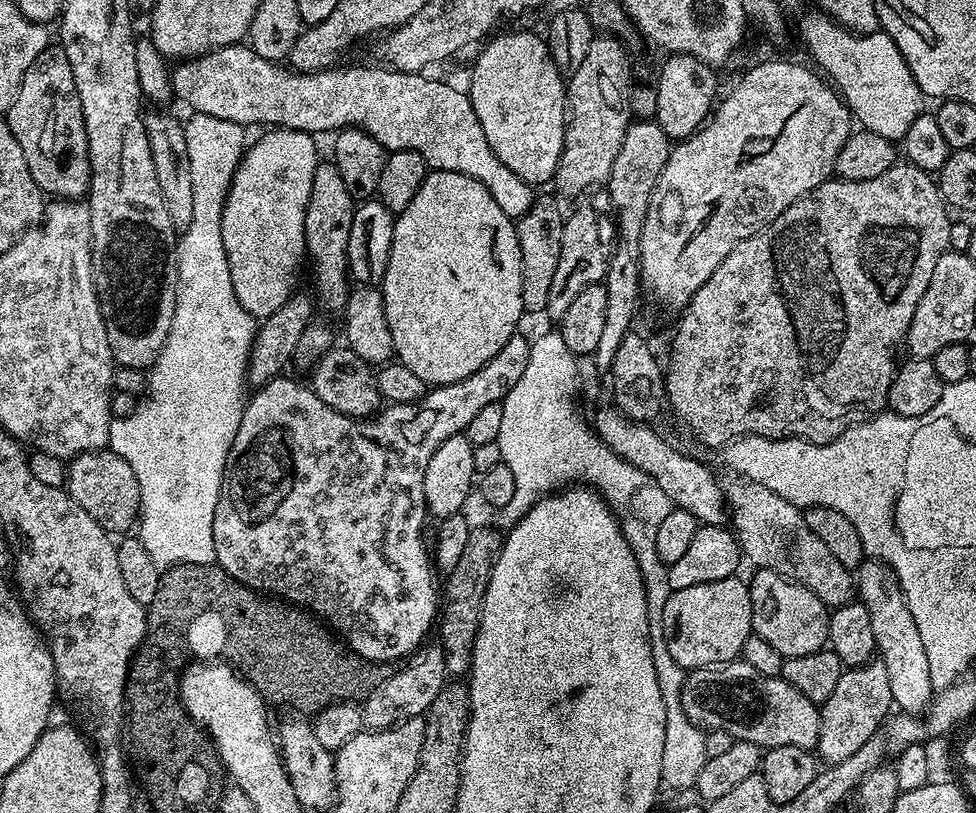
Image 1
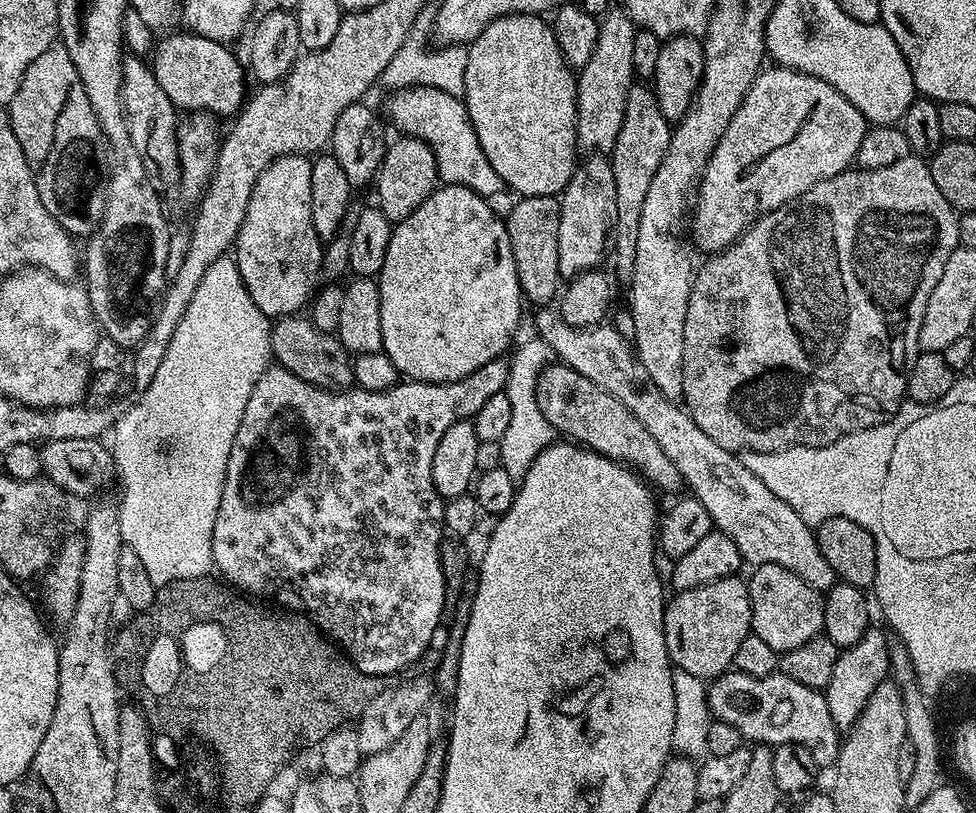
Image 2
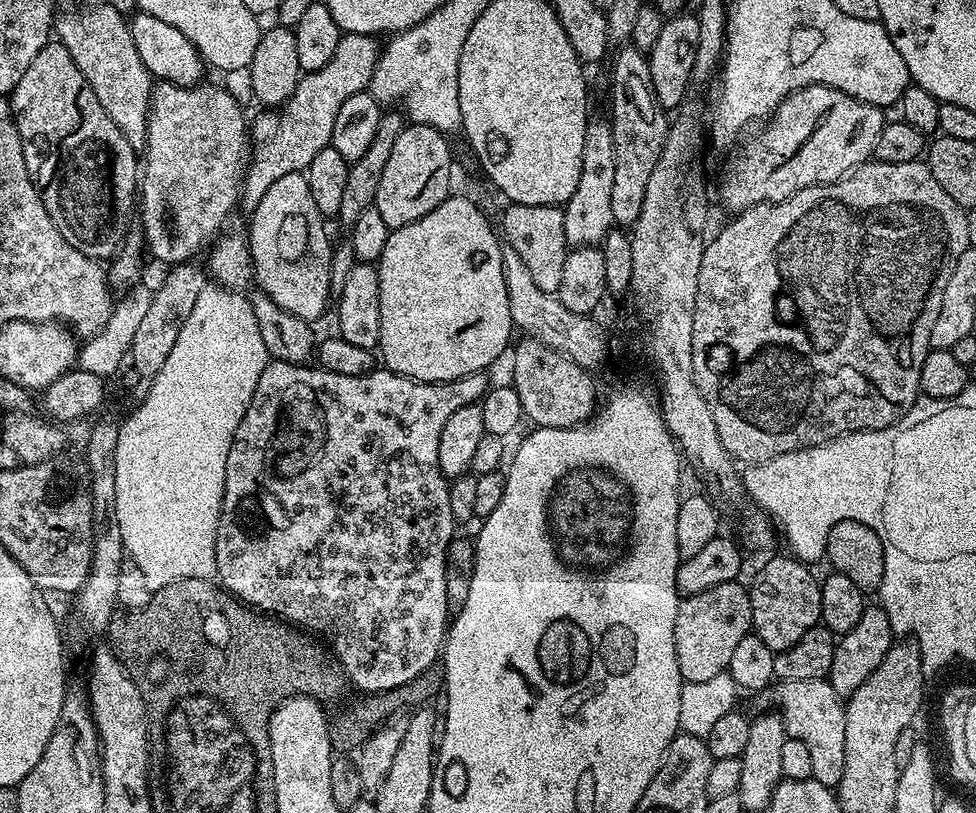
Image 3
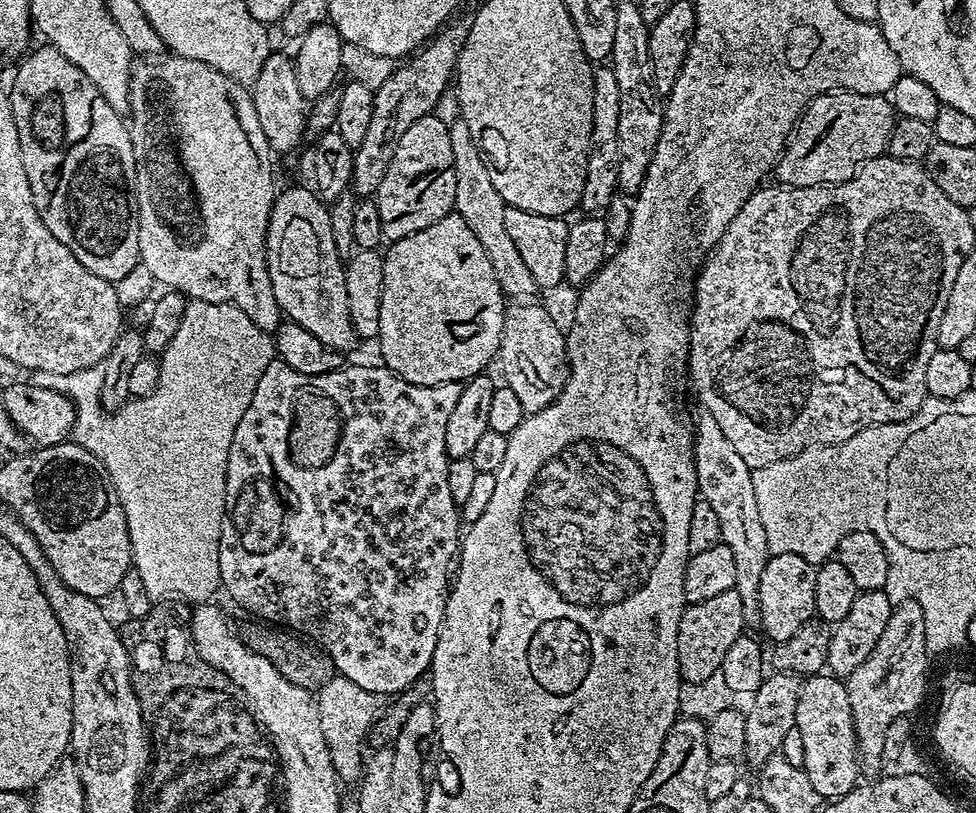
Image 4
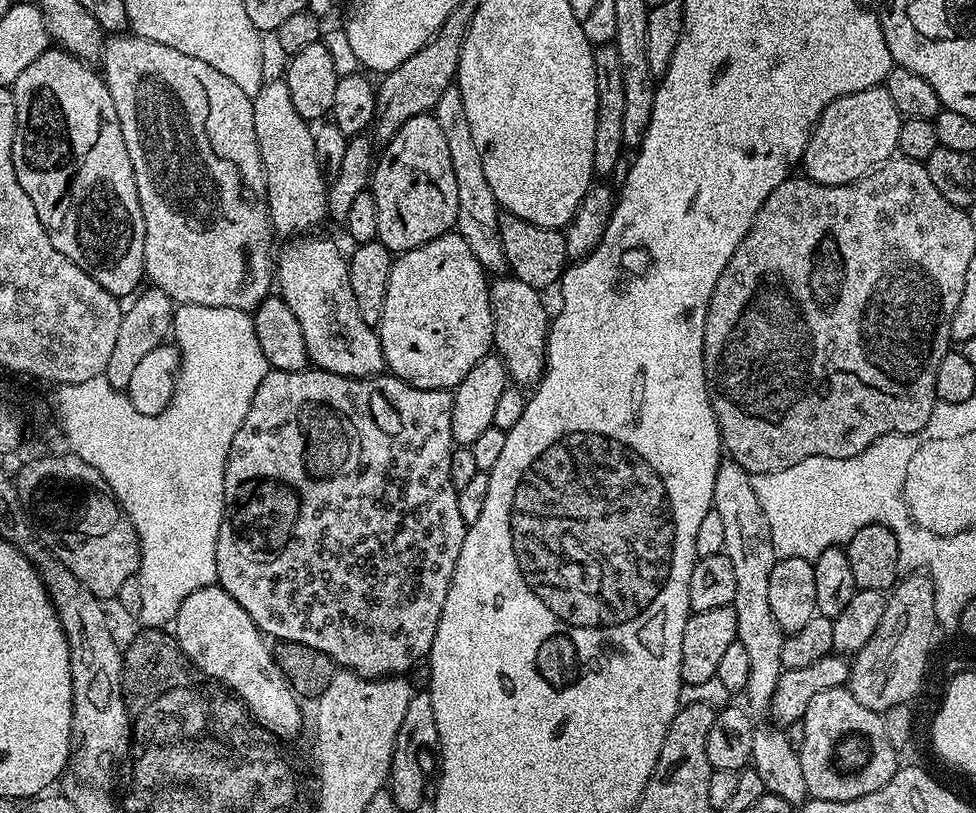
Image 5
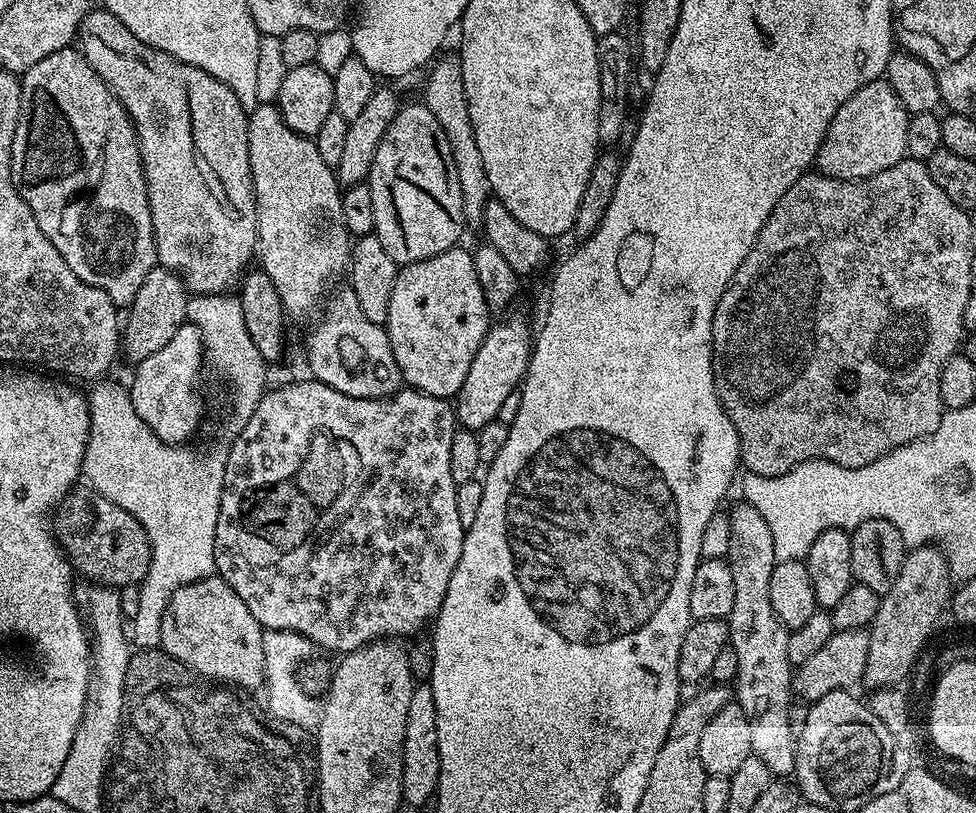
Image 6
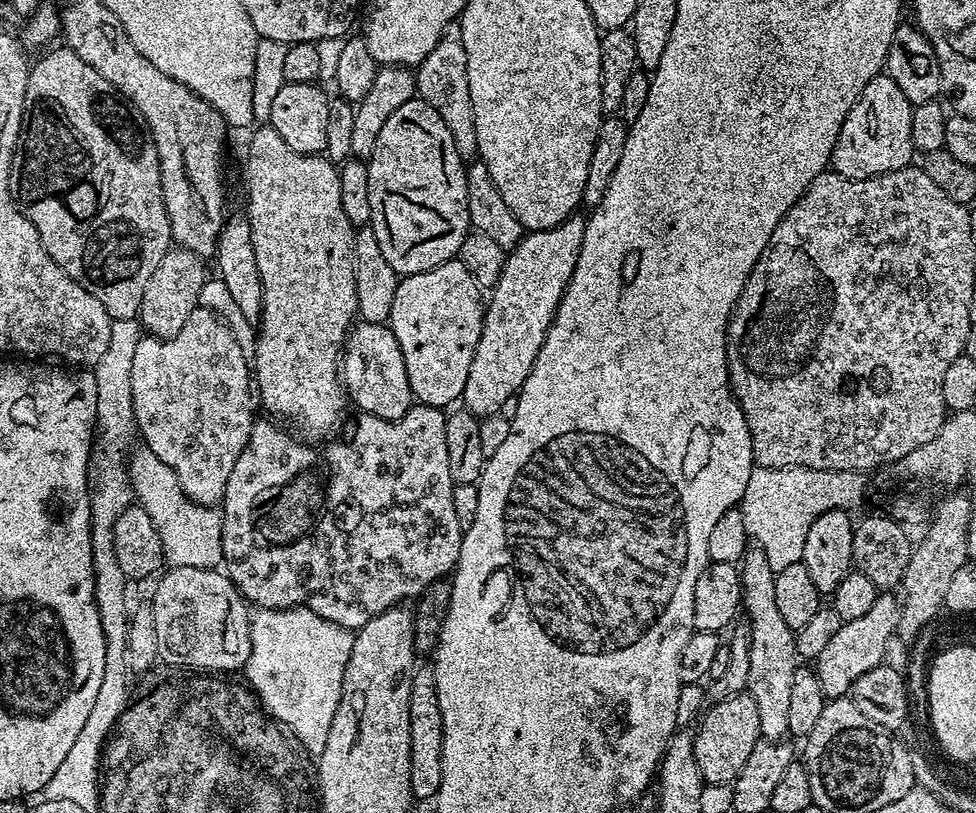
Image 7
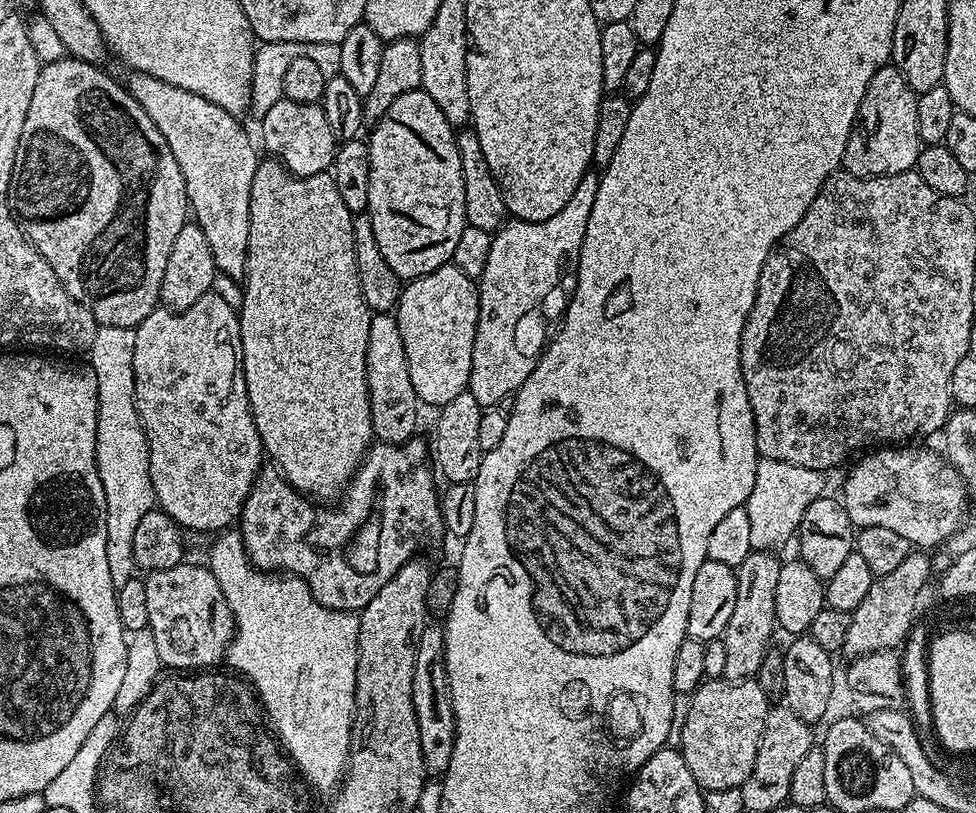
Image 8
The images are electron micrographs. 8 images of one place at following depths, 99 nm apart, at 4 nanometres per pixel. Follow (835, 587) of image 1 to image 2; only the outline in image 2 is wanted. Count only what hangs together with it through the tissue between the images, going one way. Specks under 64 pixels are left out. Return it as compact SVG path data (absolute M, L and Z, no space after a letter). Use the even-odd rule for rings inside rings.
M559 311L537 312L540 312L536 316L539 339L552 347L555 359L578 370L582 378L590 378L594 386L614 394L614 398L618 398L618 402L622 402L622 406L626 406L630 414L650 430L654 442L658 442L660 449L678 466L687 491L706 506L715 531L726 534L730 542L738 546L741 561L748 563L749 560L752 566L782 566L798 574L802 582L821 594L827 593L837 583L835 570L826 558L822 558L813 525L802 522L802 518L798 518L798 514L794 514L794 510L786 506L786 502L778 498L762 478L758 478L758 474L744 465L737 453L718 446L714 438L709 438L677 401L666 398L666 394L652 387L650 374L646 374L646 366L642 366L628 338L608 322L595 328L575 328L560 317Z

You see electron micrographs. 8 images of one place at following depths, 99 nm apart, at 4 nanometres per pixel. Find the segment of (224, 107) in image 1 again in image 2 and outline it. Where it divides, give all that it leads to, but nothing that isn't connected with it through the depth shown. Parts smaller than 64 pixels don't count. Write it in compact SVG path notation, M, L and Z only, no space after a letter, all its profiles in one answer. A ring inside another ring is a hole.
M179 30L173 36L164 36L155 41L154 47L150 53L150 67L154 78L158 78L158 86L162 86L162 91L166 94L166 98L170 98L170 102L176 105L177 109L183 110L185 113L191 114L193 112L207 112L217 118L223 118L223 116L231 117L233 114L240 111L246 103L246 91L244 92L244 72L246 76L246 68L240 65L240 60L231 52L229 45L227 43L211 40L210 38L202 38L197 36L194 32L189 32L187 30ZM414 86L398 88L391 93L388 100L388 116L392 124L405 136L417 136L422 142L434 150L434 158L438 166L438 177L446 184L461 184L474 190L480 196L493 198L506 185L498 176L498 170L490 166L490 158L482 150L482 142L478 142L478 134L474 134L474 126L470 122L468 107L463 99L454 94L446 94L446 90L438 90L430 86Z

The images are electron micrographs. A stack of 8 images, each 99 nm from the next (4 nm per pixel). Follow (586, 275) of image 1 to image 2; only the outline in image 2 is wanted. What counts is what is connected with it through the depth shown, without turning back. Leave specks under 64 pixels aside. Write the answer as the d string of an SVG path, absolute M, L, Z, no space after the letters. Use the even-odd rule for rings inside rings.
M588 154L577 163L576 173L560 193L560 217L558 218L558 270L565 281L573 280L578 274L601 267L604 251L610 248L610 233L616 227L618 193L614 191L614 170L612 161L604 154Z

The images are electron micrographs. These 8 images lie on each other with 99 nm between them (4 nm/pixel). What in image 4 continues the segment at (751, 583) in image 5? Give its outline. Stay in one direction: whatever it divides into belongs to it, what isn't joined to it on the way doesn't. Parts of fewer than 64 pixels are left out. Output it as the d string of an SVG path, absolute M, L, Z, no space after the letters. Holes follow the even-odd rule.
M706 411L699 413L700 417L694 420L694 435L692 449L694 450L694 462L696 466L696 486L699 499L710 502L710 507L718 514L718 522L722 526L721 541L730 546L734 554L734 567L736 572L735 590L742 598L744 618L749 625L756 626L760 623L760 602L758 584L762 582L762 570L766 570L766 562L770 555L766 546L766 529L762 526L762 518L758 515L758 501L754 498L754 482L752 481L752 469L742 462L742 457L734 450L734 445L722 434L718 422Z

